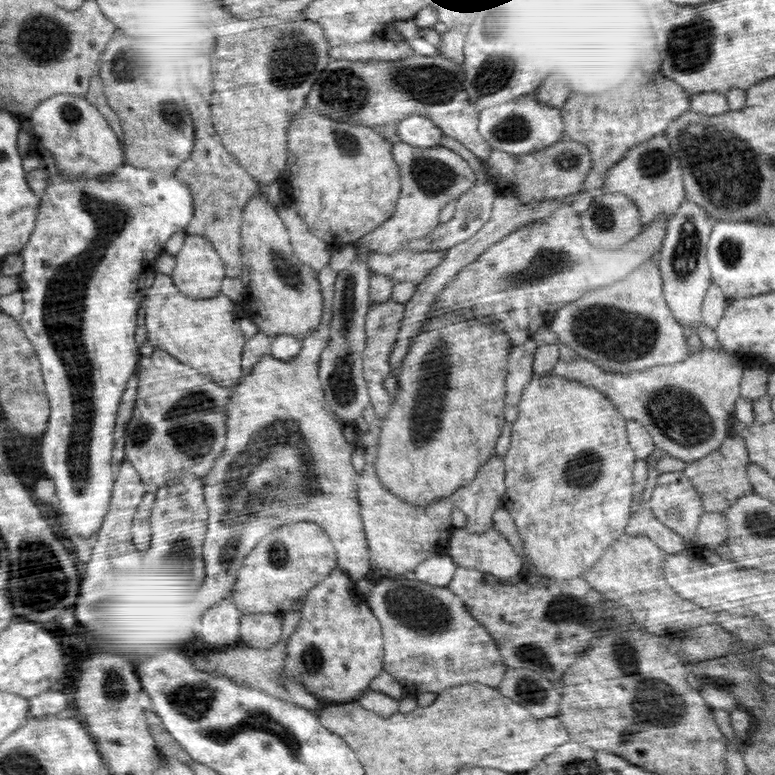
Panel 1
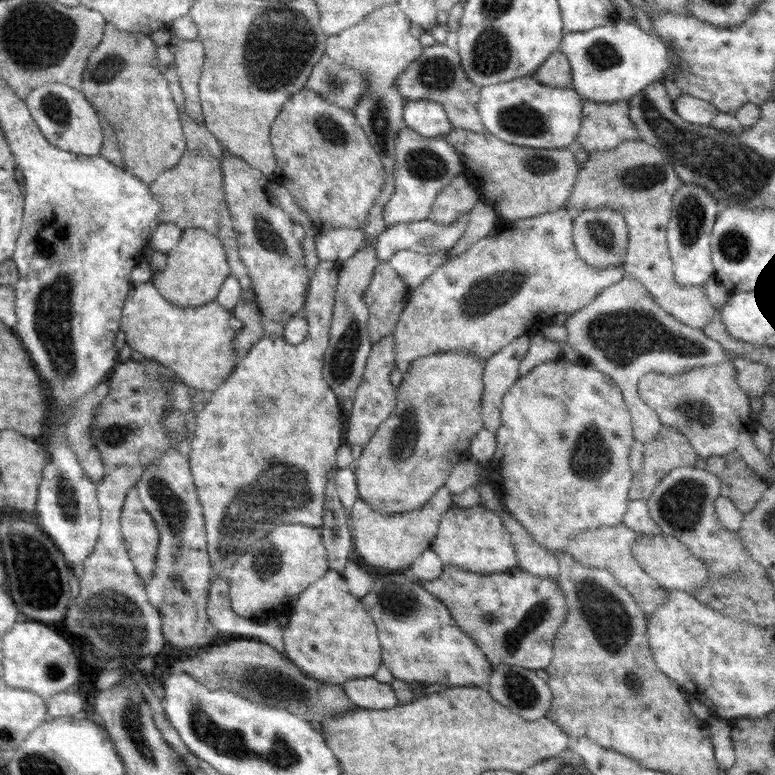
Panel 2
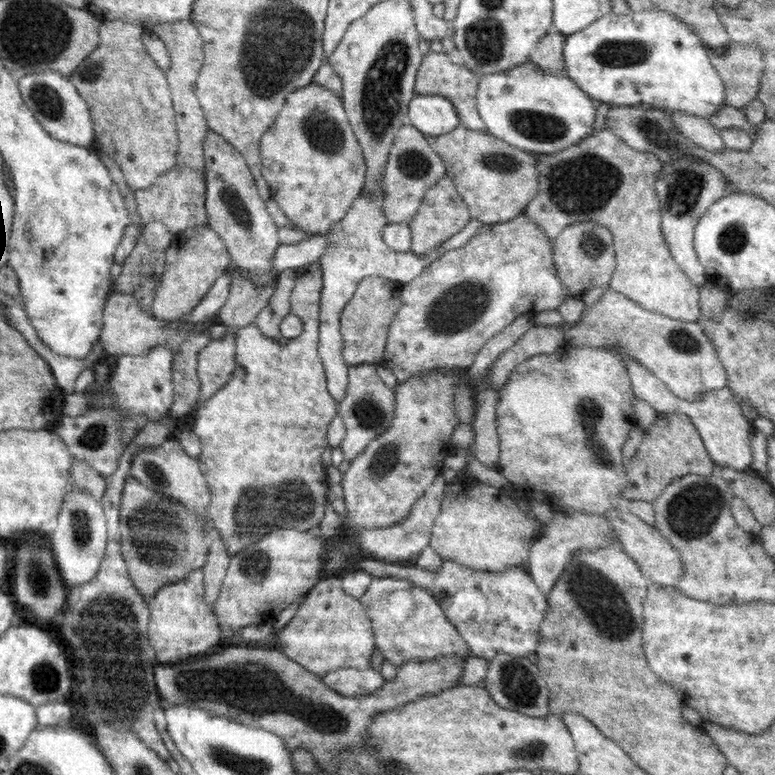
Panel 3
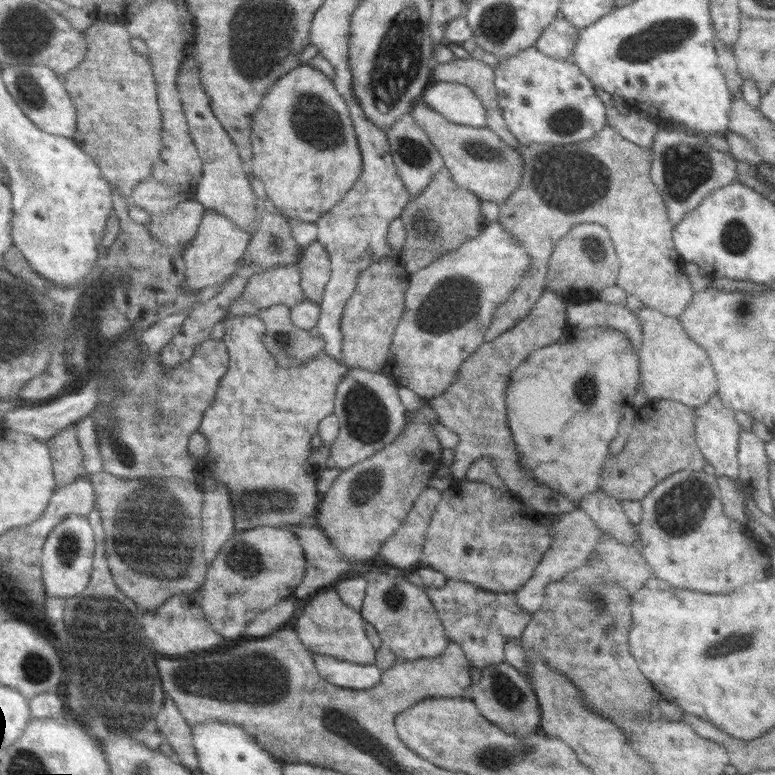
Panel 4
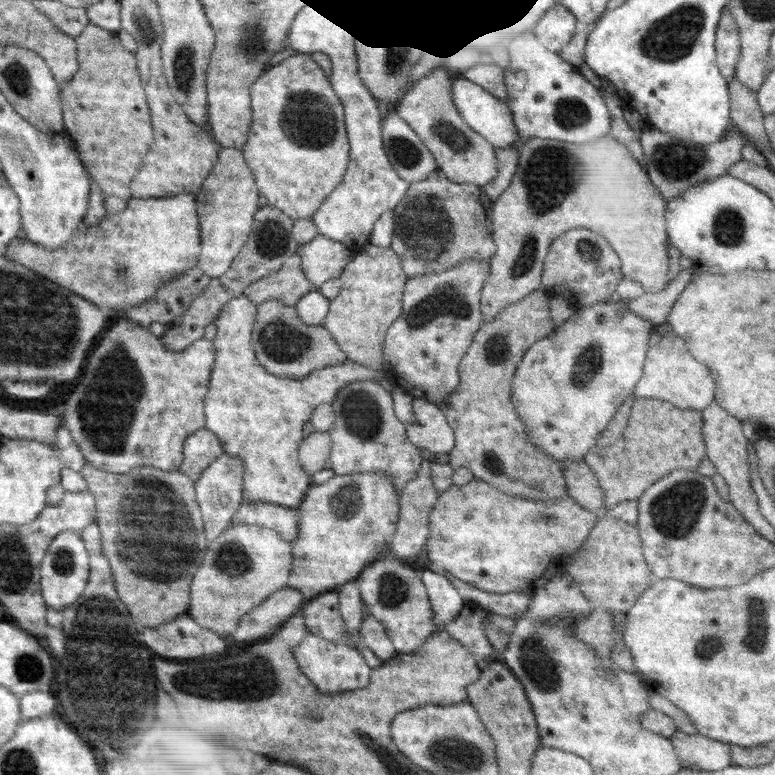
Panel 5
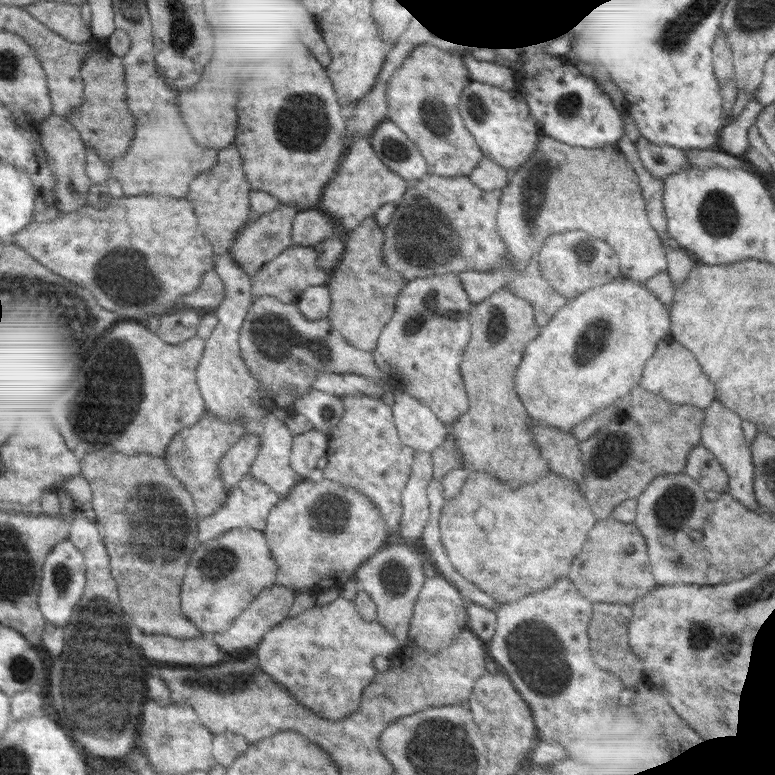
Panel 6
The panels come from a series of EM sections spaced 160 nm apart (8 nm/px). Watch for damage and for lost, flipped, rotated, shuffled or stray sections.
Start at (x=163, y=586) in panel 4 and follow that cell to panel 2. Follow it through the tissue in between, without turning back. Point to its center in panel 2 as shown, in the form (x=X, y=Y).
(x=140, y=533)

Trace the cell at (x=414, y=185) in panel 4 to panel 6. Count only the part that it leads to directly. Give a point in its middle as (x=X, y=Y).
(x=393, y=147)

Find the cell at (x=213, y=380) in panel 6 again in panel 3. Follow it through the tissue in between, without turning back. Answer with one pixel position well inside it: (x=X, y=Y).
(x=262, y=442)

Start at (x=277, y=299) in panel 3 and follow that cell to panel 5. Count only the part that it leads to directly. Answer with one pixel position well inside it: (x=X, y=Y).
(x=284, y=346)

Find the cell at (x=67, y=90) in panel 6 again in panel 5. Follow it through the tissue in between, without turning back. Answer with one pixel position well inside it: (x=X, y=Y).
(x=6, y=20)

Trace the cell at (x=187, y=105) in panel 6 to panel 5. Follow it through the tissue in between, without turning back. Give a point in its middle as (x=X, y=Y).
(x=252, y=6)

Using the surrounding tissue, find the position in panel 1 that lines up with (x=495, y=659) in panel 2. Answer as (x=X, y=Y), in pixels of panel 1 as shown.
(x=494, y=662)

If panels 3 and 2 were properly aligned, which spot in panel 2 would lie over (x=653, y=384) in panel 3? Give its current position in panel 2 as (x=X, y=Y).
(x=652, y=383)

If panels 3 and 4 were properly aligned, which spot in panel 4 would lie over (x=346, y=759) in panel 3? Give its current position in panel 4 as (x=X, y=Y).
(x=355, y=757)

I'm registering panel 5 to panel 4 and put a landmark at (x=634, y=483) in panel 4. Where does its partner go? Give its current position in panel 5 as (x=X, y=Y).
(x=634, y=483)

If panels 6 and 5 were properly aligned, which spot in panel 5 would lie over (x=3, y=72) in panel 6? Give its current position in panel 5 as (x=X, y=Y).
(x=3, y=72)

